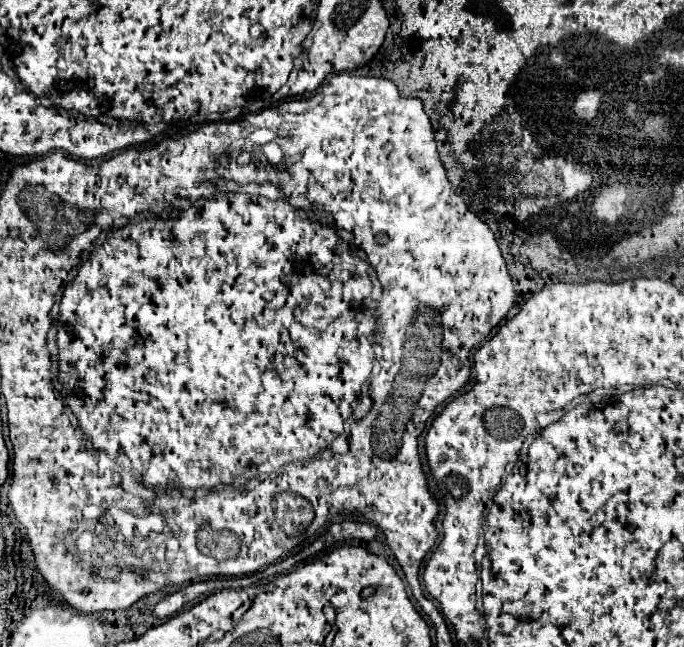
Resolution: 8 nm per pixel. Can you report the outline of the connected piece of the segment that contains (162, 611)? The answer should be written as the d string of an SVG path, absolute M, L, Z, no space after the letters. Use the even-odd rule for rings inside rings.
M174 592L174 594L162 598L162 600L156 604L154 614L156 614L158 618L168 618L168 616L176 614L176 612L182 608L182 604L184 604L184 596L182 596L180 592Z

